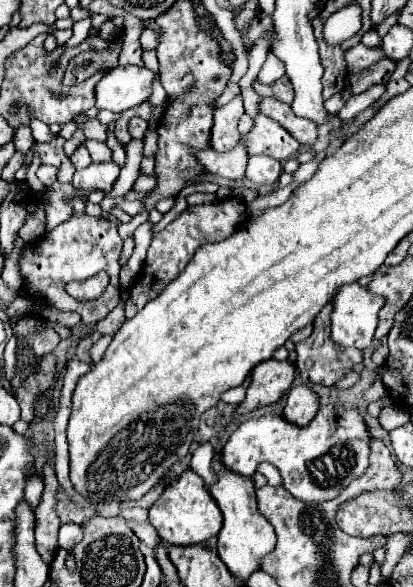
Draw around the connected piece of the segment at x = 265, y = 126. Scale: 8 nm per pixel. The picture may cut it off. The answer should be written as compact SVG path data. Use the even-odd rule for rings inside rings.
M259 114L255 116L255 126L243 138L249 154L265 154L275 160L287 160L299 150L299 142L275 120Z

